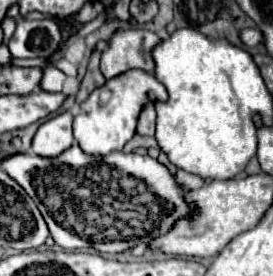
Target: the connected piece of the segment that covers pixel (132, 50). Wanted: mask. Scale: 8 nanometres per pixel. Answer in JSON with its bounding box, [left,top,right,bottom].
[101,28,159,80]

